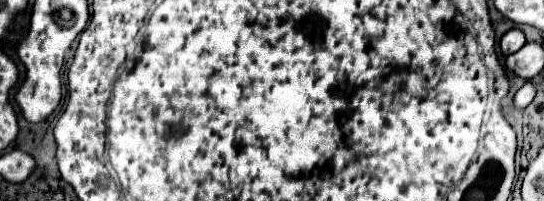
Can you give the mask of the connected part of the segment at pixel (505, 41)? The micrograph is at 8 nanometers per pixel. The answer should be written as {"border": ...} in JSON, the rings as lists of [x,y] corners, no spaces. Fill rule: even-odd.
{"border":[[[510,29],[500,41],[500,49],[504,55],[510,55],[510,53],[516,53],[518,49],[522,49],[524,43],[526,43],[524,33],[520,29]]]}

